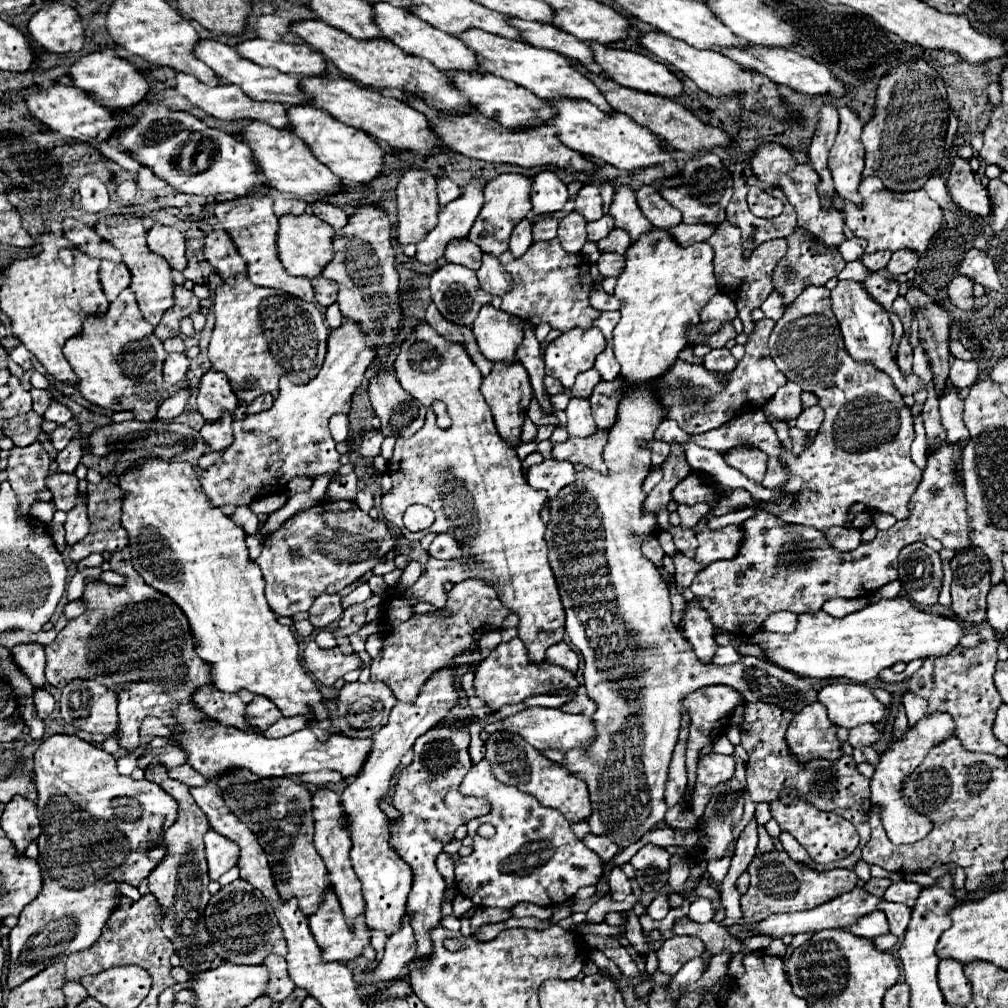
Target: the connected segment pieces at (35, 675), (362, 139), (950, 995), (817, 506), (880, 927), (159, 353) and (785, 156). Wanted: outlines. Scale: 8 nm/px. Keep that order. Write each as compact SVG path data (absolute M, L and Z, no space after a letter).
M19 644L11 648L13 658L17 660L19 668L29 676L35 688L47 686L45 682L45 650L41 644Z
M289 106L287 118L289 118L289 130L297 138L301 138L311 148L313 156L317 156L317 160L329 166L333 174L337 174L341 180L365 184L383 170L385 150L377 142L373 142L365 132L341 124L325 110L317 110L313 106Z
M943 958L939 962L939 986L943 990L945 1000L955 1006L965 1006L971 1000L971 984L963 974L963 964L959 960Z
M825 286L805 288L797 300L785 308L781 320L771 332L769 350L775 366L787 376L787 380L797 382L801 390L813 392L819 398L819 406L825 410L825 420L813 442L801 454L795 456L791 450L781 448L781 458L771 456L767 460L767 474L761 484L767 490L777 490L781 496L777 502L759 502L759 508L779 516L783 522L813 526L821 532L827 532L833 526L845 526L847 512L855 502L865 504L873 512L893 514L897 520L909 516L907 502L921 480L921 468L917 468L909 456L909 446L915 438L911 408L893 388L889 376L877 372L871 364L859 364L849 358Z
M881 910L871 912L869 916L863 916L861 920L857 920L857 924L853 924L853 928L849 928L853 934L861 936L861 938L877 938L883 934L889 934L889 926L887 926L887 918Z
M125 288L117 300L109 304L105 312L85 316L83 330L65 342L63 354L77 374L77 390L85 400L105 400L109 410L133 410L135 418L153 420L159 400L167 392L167 384L161 378L161 366L167 356L159 338L153 336L153 326L141 316L131 288Z
M763 142L763 144L759 144L753 150L753 154L749 158L749 164L751 164L755 176L759 176L771 188L775 188L777 186L777 180L785 172L789 172L789 170L795 168L795 158L781 144Z

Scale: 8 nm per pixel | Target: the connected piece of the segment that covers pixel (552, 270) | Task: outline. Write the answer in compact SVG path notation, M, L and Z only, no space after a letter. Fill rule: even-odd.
M557 238L547 242L533 242L529 250L519 258L507 250L499 256L499 262L513 278L513 286L503 296L501 304L505 312L519 316L533 326L547 322L559 332L567 332L573 326L591 328L591 324L601 316L601 312L589 304L589 294L593 288L589 264L581 254L565 252Z

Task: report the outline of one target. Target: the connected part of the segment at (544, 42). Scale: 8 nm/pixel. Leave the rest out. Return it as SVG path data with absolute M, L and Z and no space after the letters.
M509 18L509 24L521 32L521 40L537 46L537 48L547 48L555 50L571 60L579 60L581 64L591 64L593 62L593 52L585 42L579 42L575 36L569 36L567 32L559 32L551 24L541 24L541 22L525 22L517 18Z

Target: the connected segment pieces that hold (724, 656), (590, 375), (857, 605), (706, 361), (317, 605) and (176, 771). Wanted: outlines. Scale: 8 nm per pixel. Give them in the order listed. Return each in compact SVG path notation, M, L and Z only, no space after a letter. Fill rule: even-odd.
M718 646L712 662L719 666L724 666L736 663L740 658L740 654L733 646Z
M591 368L587 372L581 372L571 388L573 396L579 396L579 398L589 398L593 388L597 386L597 382L601 382L601 374L597 372L597 368Z
M833 598L829 600L823 610L835 618L843 618L845 614L853 612L853 610L861 610L867 606L867 598L857 598L857 600L845 600L845 598Z
M717 348L703 356L703 366L713 372L731 372L735 368L735 364L737 364L737 360L733 358L729 348Z
M321 594L309 608L309 620L315 628L325 628L343 614L341 594Z
M189 764L171 768L171 770L169 770L169 776L175 778L175 780L181 780L181 782L187 784L187 786L205 786L205 784L209 782L201 772L197 772L197 770L195 770L193 766L189 766Z

